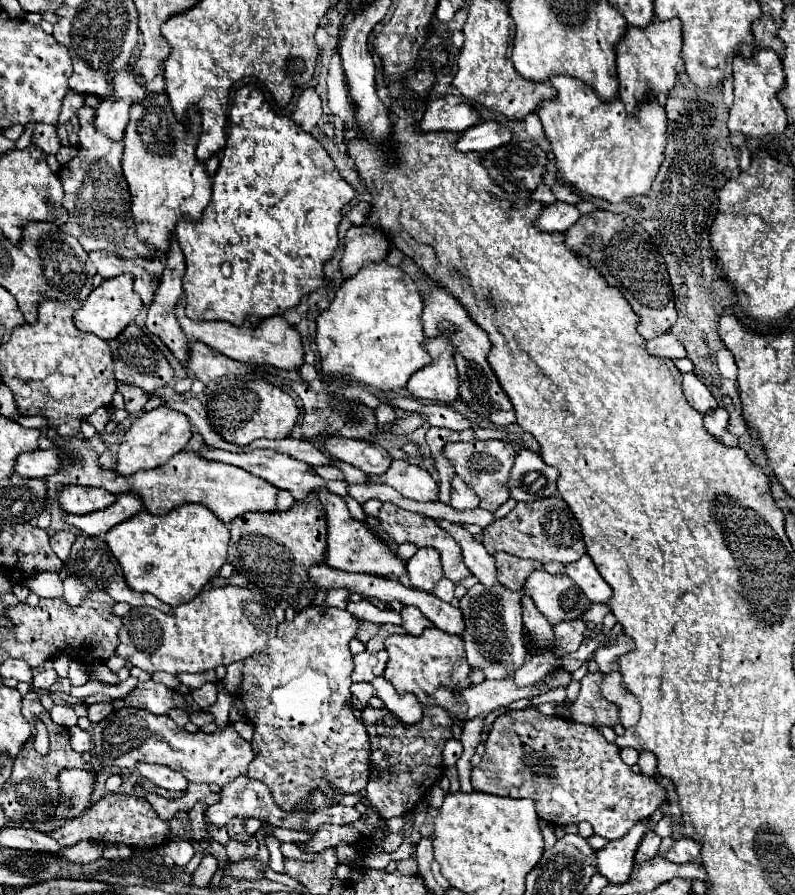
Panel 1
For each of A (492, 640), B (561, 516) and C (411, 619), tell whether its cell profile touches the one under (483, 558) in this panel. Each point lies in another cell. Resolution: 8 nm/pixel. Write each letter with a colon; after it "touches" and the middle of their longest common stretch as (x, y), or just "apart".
A: touches (488, 586)
B: touches (486, 549)
C: apart

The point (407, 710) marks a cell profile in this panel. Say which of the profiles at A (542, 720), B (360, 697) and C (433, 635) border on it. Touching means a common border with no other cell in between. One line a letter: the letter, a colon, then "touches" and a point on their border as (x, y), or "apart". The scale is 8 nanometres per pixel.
A: apart
B: touches (373, 687)
C: touches (403, 694)

